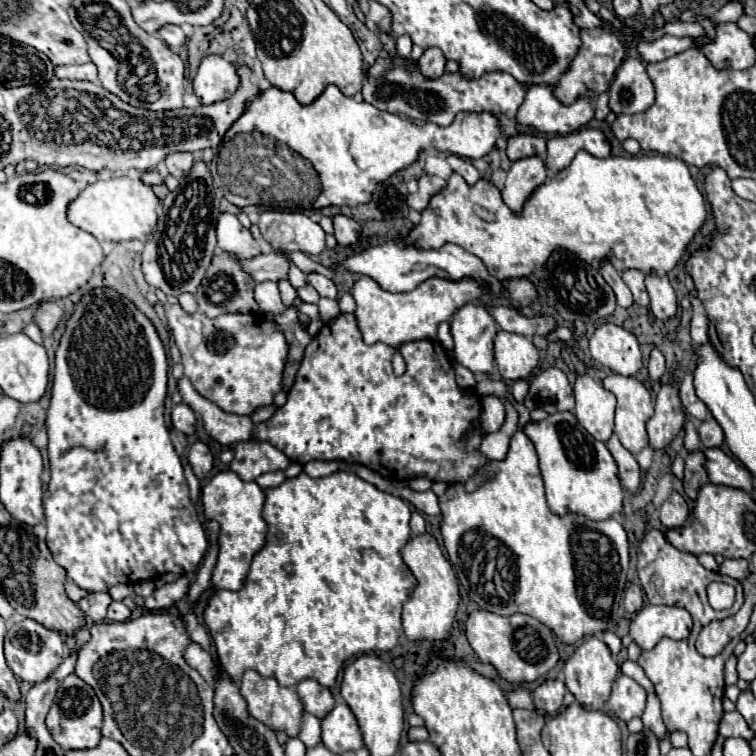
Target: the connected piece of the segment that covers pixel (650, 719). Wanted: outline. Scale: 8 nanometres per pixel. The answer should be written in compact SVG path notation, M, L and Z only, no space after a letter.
M648 693L648 703L646 703L646 709L644 709L642 721L644 721L644 727L648 727L650 731L654 731L658 735L658 739L664 737L666 727L664 727L662 715L660 715L660 699L658 699L656 693Z

